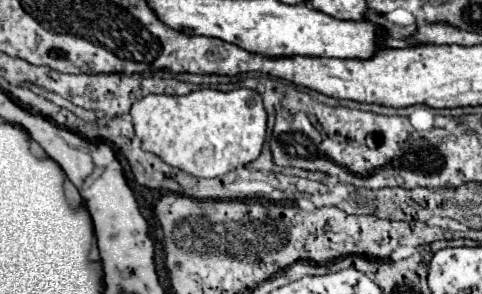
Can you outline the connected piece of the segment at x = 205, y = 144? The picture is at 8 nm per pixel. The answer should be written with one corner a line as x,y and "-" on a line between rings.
200,88
186,96
150,94
138,100
130,114
144,150
196,178
222,176
256,160
262,152
268,128
262,98
250,88
232,92

